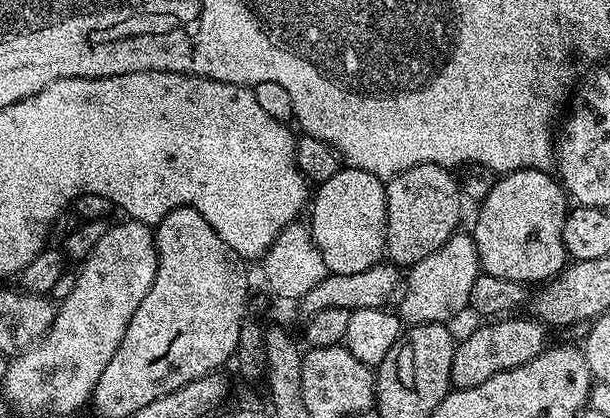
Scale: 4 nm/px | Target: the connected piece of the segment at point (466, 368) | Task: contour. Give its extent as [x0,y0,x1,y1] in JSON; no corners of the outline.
[451,316,547,389]

